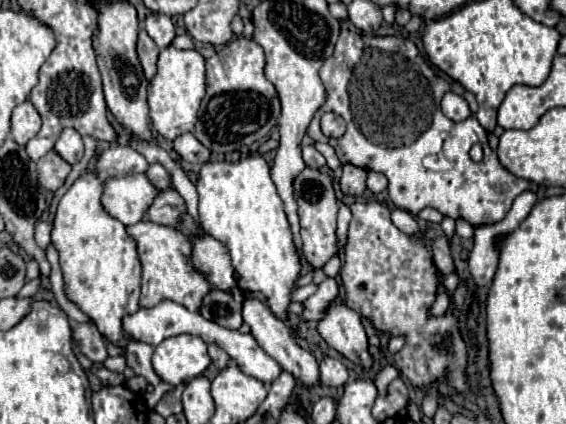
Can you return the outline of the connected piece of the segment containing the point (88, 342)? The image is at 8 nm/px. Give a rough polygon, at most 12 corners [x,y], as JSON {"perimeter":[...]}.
{"perimeter":[[76,323],[72,339],[90,361],[108,357],[104,339],[92,323]]}

